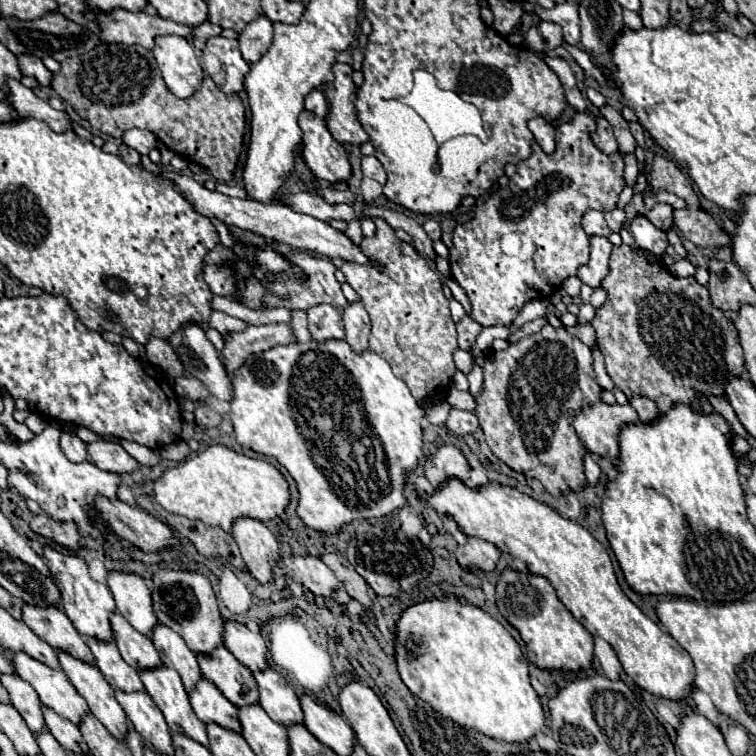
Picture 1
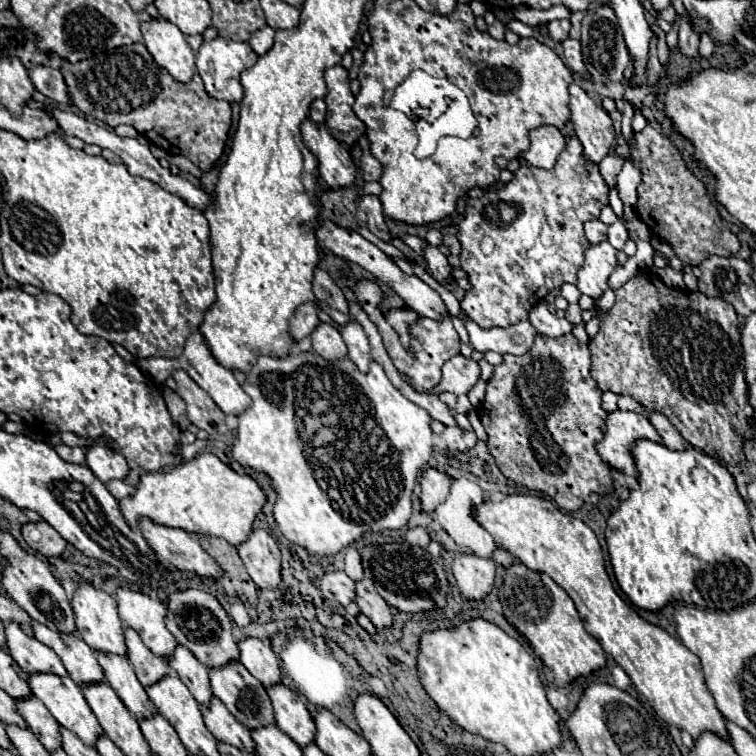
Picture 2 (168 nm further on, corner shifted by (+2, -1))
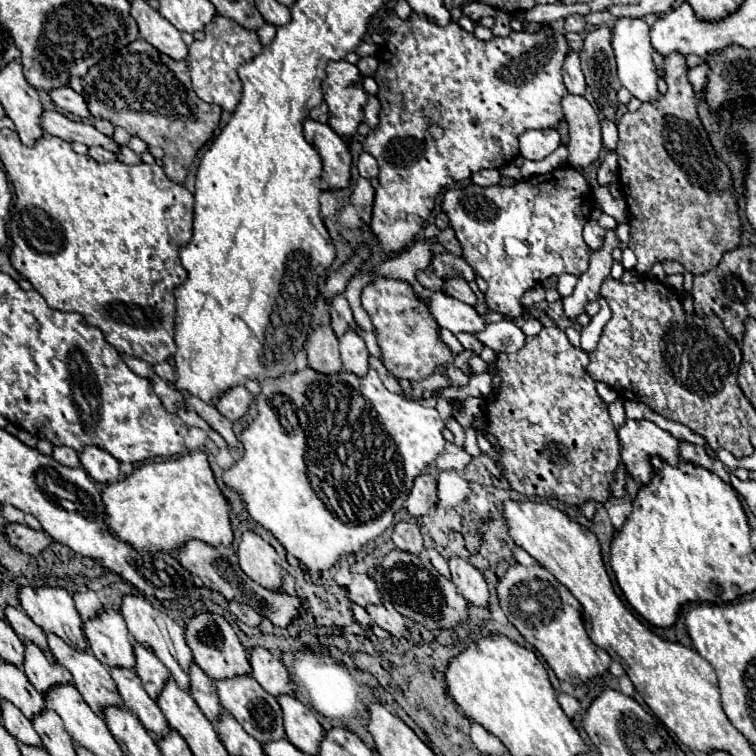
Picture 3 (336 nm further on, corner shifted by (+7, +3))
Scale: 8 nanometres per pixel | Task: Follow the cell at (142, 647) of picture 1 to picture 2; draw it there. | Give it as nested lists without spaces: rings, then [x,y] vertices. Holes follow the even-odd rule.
[[[126,628],[126,646],[128,646],[128,660],[134,666],[134,672],[144,688],[156,684],[168,674],[168,662],[160,656],[154,656],[146,644],[142,642],[140,634],[132,628]]]

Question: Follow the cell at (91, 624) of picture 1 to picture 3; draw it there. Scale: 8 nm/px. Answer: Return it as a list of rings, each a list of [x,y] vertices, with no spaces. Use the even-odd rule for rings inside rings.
[[[103,608],[95,618],[89,618],[83,622],[83,632],[87,638],[89,650],[103,666],[107,668],[135,666],[129,632],[119,612],[111,608]]]

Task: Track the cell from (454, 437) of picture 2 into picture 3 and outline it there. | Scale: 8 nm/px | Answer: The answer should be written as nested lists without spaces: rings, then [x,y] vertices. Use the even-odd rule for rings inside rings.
[[[445,442],[445,452],[435,460],[439,470],[463,470],[471,462],[471,456],[455,442]]]

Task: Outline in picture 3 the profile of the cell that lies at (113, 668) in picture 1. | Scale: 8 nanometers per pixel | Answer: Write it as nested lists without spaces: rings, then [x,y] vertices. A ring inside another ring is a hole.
[[[109,668],[109,674],[117,684],[117,690],[123,698],[123,706],[129,708],[133,714],[137,714],[137,718],[147,730],[155,732],[157,736],[165,736],[169,732],[167,720],[163,712],[159,710],[159,706],[155,704],[155,700],[151,700],[149,694],[143,690],[141,680],[135,674],[135,670],[133,668]]]

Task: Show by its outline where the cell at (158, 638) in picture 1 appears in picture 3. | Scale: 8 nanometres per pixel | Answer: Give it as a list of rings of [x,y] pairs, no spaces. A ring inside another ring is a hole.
[[[193,662],[189,666],[189,678],[191,678],[191,696],[193,700],[197,702],[197,706],[201,708],[201,712],[209,718],[211,724],[215,724],[219,712],[221,712],[221,704],[219,704],[219,698],[217,698],[217,692],[213,688],[213,682],[211,678]]]

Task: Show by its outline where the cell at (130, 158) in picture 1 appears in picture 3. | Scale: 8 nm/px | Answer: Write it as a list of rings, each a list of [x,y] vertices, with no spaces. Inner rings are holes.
[[[91,146],[89,148],[89,156],[93,160],[97,160],[97,162],[111,162],[111,160],[115,160],[115,154],[105,150],[105,148],[101,148],[101,146]]]

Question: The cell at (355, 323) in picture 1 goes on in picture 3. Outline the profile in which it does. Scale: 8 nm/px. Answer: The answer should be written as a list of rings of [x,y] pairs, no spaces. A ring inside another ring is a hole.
[[[349,330],[339,336],[339,348],[343,368],[357,376],[365,376],[365,372],[369,370],[369,350],[365,346],[365,340],[355,330]]]

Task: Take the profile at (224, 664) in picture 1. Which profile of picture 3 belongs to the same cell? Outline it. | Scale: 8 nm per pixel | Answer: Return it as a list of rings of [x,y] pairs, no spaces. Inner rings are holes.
[[[247,674],[241,676],[233,676],[227,680],[215,680],[215,688],[219,694],[219,702],[221,706],[243,726],[243,730],[247,734],[251,734],[257,742],[265,744],[269,740],[279,740],[285,736],[283,730],[283,720],[281,720],[281,708],[277,704],[277,700],[259,686],[257,680],[253,680]]]

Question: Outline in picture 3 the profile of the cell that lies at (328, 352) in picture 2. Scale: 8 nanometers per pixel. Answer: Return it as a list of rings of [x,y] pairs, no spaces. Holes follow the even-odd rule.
[[[317,326],[305,342],[307,362],[311,368],[323,374],[335,374],[343,370],[339,356],[339,340],[331,326]]]

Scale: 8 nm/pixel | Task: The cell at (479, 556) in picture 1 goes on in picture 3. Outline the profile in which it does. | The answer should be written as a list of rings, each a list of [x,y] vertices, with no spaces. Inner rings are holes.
[[[449,558],[449,570],[451,570],[451,580],[457,586],[457,592],[473,606],[487,606],[489,600],[489,590],[485,576],[471,566],[463,558]]]

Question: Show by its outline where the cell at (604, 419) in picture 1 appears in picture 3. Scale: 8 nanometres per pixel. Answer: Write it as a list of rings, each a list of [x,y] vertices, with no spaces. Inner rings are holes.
[[[627,418],[625,424],[617,430],[617,438],[621,446],[621,462],[639,484],[647,484],[653,476],[649,464],[653,454],[661,456],[673,466],[681,460],[677,452],[679,440],[649,420]]]

